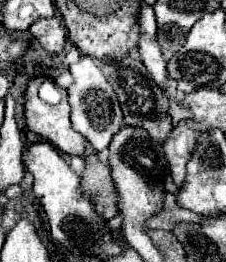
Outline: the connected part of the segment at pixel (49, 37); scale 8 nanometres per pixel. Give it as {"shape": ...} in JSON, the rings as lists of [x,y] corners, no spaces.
{"shape":[[[61,16],[53,18],[43,18],[41,22],[35,22],[29,26],[29,32],[39,40],[39,44],[51,52],[51,54],[61,54],[65,48],[65,28],[61,24]]]}

